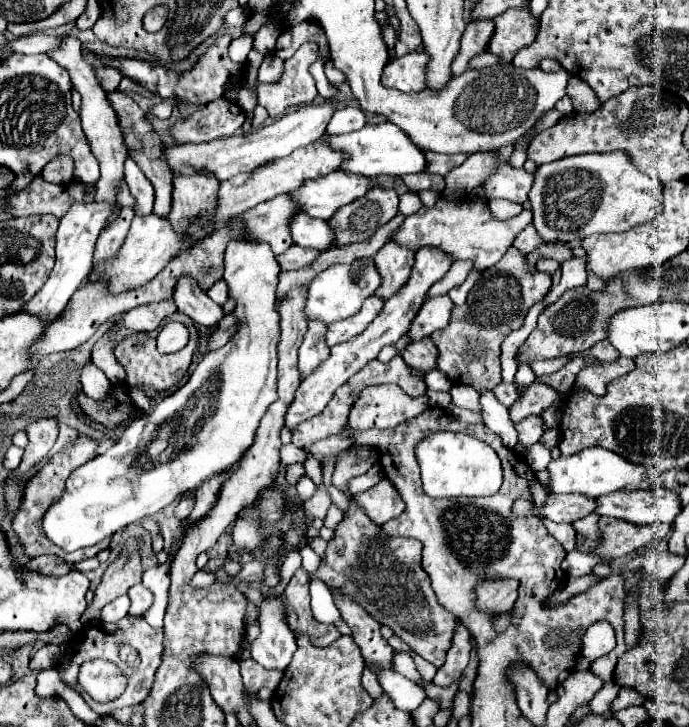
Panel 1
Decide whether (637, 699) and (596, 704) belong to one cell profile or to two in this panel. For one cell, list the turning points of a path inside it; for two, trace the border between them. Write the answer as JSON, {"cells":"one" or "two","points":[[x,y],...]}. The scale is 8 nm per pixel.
{"cells":"two","points":[[610,712],[611,702],[614,702],[616,700],[620,687]]}

